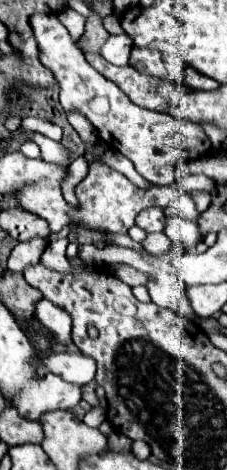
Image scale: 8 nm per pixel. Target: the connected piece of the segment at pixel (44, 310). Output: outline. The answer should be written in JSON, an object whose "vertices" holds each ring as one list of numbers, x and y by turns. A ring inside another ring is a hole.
{"vertices":[[42,300,36,306,36,320,42,324,42,328,56,340,60,342,68,342,70,340,70,332,72,332,72,318,70,314,56,306,50,300]]}

